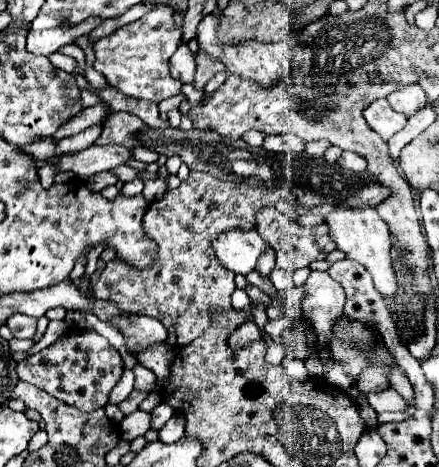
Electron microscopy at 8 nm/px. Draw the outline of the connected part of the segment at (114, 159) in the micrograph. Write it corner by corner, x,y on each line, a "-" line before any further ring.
94,144
82,152
62,154
62,158
58,158
58,162
56,162
56,168
58,168
58,172
70,170
80,178
90,178
96,172
122,166
130,160
134,160
132,148

